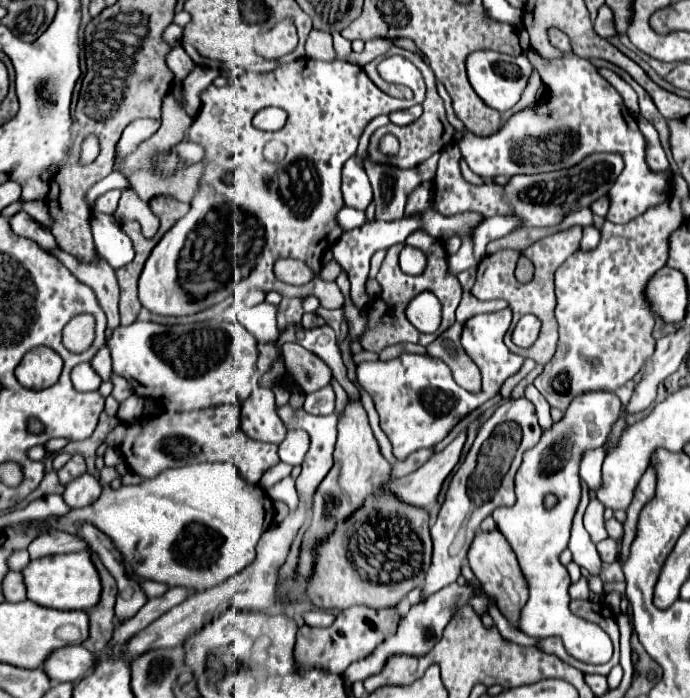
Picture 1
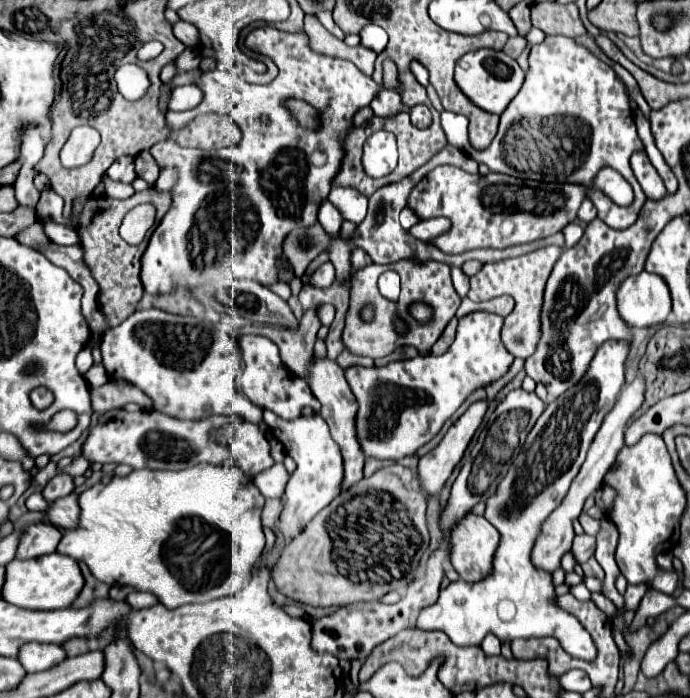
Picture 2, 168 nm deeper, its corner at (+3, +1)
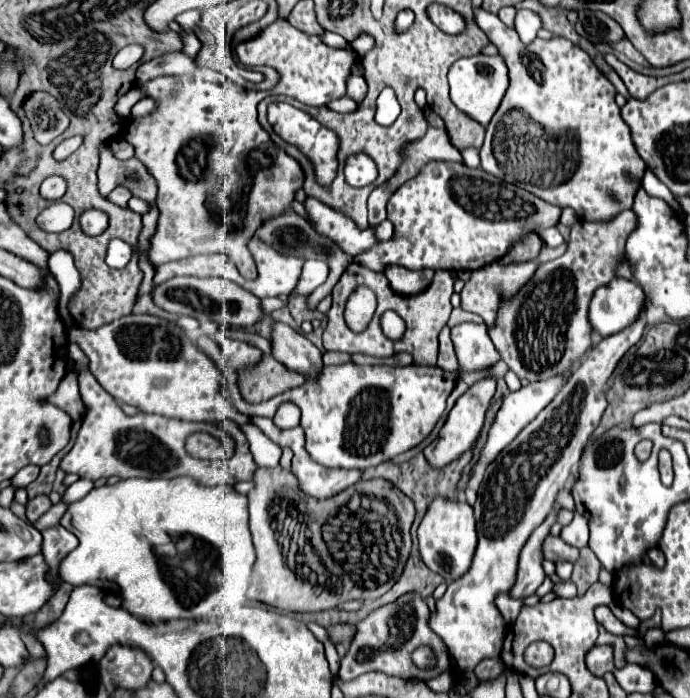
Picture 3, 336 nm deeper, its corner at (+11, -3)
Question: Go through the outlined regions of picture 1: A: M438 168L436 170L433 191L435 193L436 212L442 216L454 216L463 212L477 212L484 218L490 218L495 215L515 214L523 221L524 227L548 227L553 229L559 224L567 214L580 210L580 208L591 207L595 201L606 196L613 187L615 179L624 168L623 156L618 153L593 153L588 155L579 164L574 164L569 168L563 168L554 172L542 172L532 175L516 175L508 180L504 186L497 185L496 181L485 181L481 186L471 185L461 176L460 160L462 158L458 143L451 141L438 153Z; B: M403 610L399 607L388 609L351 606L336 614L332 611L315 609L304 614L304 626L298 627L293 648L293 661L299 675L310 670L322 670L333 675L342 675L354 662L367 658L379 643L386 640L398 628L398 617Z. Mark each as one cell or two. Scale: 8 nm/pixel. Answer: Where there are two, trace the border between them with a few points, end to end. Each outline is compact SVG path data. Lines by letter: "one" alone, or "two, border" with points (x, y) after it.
A: one
B: two, border (335, 614), (327, 626), (311, 626), (306, 623)

